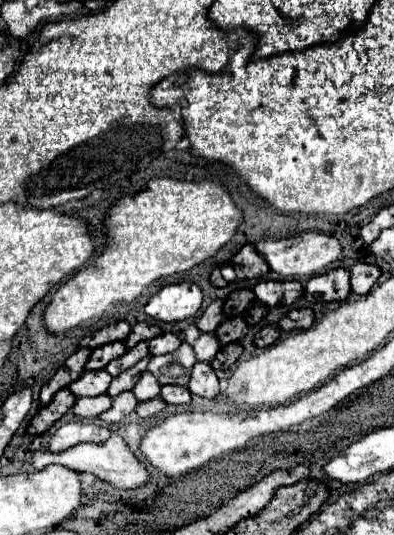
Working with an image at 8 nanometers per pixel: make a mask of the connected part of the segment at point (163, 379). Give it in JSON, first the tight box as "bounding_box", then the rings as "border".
{"bounding_box":[147,343,197,387],"border":[[[181,343],[177,351],[169,353],[169,355],[159,355],[159,357],[151,357],[147,371],[155,373],[159,385],[179,385],[185,387],[189,383],[191,377],[191,369],[197,363],[193,347],[189,347],[187,343]]]}

